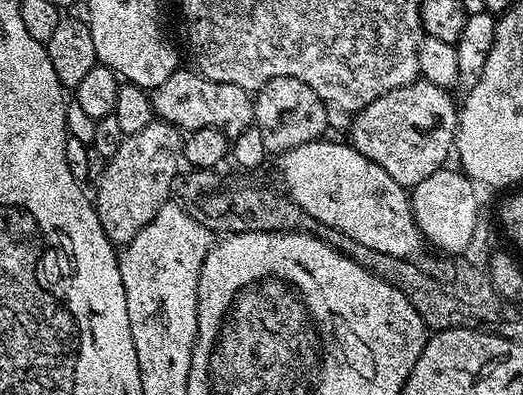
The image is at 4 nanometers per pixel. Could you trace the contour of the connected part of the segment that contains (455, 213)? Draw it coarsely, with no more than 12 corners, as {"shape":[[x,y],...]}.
{"shape":[[442,169],[411,189],[426,244],[464,256],[479,220],[474,180]]}

